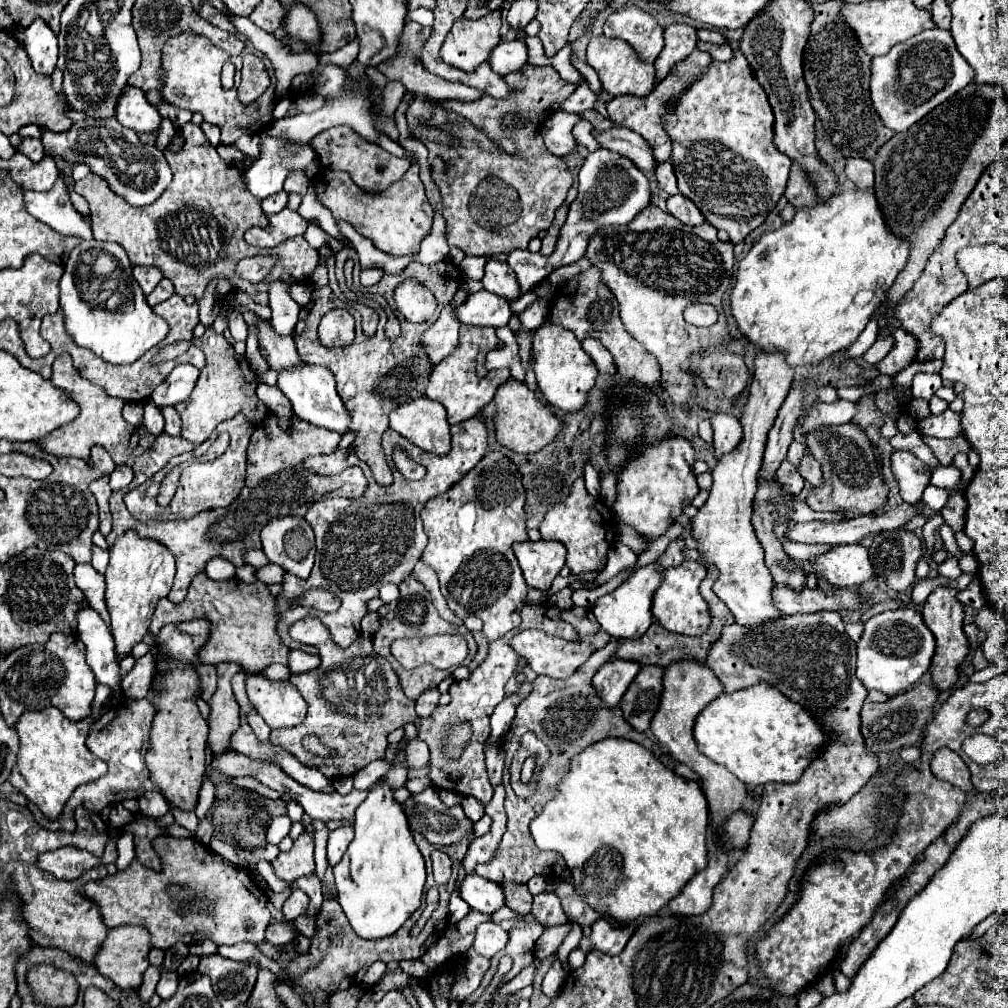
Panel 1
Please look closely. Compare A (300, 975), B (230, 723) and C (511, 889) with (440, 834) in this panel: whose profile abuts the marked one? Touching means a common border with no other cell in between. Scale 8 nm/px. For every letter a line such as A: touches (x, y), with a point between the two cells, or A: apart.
A: touches (460, 839)
B: apart
C: apart

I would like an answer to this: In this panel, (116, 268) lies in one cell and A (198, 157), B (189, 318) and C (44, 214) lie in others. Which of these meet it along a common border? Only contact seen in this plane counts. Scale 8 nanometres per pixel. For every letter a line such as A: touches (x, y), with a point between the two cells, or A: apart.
A: touches (120, 246)
B: touches (166, 322)
C: touches (86, 240)

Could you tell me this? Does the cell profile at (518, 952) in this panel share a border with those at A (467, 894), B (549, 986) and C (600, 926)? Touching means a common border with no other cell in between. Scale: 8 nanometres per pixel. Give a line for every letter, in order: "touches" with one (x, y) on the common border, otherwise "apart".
A: apart
B: apart
C: apart

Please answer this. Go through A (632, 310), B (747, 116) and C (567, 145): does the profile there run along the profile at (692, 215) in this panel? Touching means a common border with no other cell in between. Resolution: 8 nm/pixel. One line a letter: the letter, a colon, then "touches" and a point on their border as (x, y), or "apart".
A: touches (684, 222)
B: touches (694, 204)
C: apart

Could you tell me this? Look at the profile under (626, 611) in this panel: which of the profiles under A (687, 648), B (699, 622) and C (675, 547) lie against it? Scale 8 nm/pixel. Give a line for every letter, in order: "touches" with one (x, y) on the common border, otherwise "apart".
A: touches (641, 636)
B: touches (652, 596)
C: touches (657, 567)

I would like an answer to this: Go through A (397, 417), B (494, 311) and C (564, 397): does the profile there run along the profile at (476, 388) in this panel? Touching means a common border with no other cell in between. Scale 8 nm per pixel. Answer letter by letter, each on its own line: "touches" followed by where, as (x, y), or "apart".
A: touches (442, 406)
B: touches (478, 325)
C: apart

